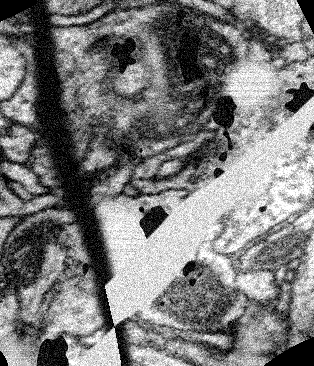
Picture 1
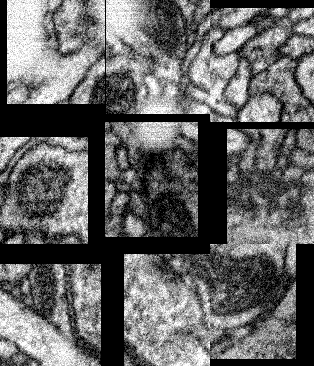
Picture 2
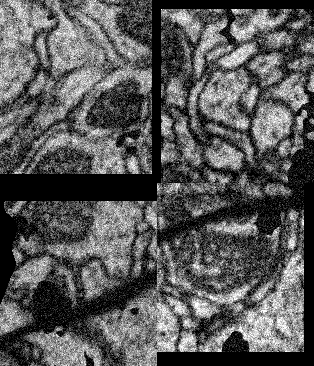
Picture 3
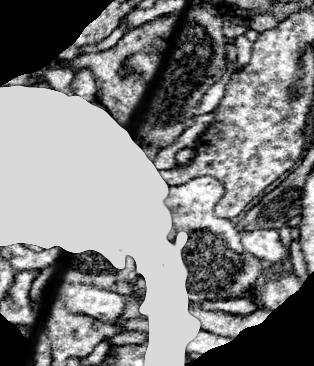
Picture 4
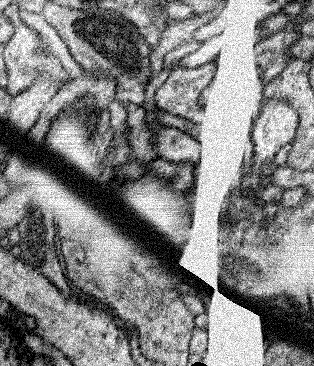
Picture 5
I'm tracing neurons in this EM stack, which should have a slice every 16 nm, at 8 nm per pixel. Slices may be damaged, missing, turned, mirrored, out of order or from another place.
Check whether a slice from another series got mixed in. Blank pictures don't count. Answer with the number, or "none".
none

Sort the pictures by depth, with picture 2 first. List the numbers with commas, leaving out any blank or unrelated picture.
2, 5, 3, 1, 4

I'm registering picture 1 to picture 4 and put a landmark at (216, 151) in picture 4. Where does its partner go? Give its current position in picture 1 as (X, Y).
(206, 167)

